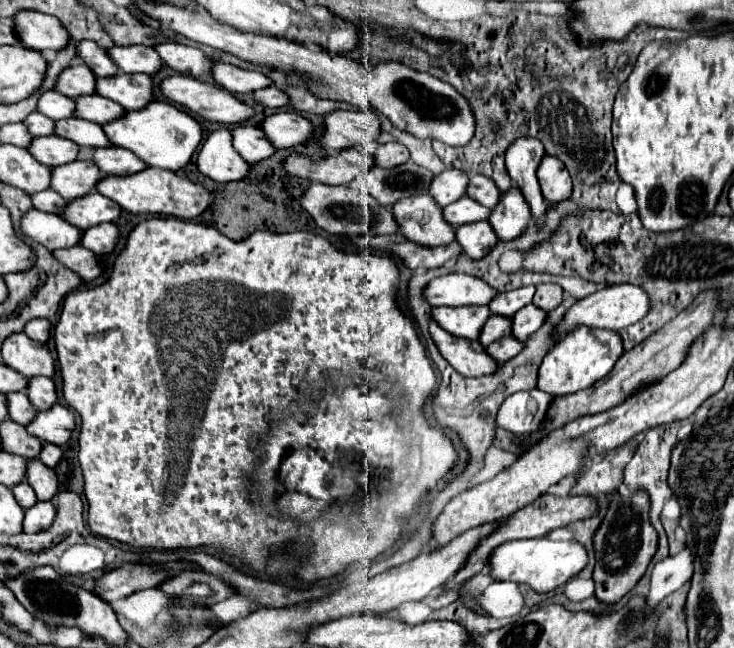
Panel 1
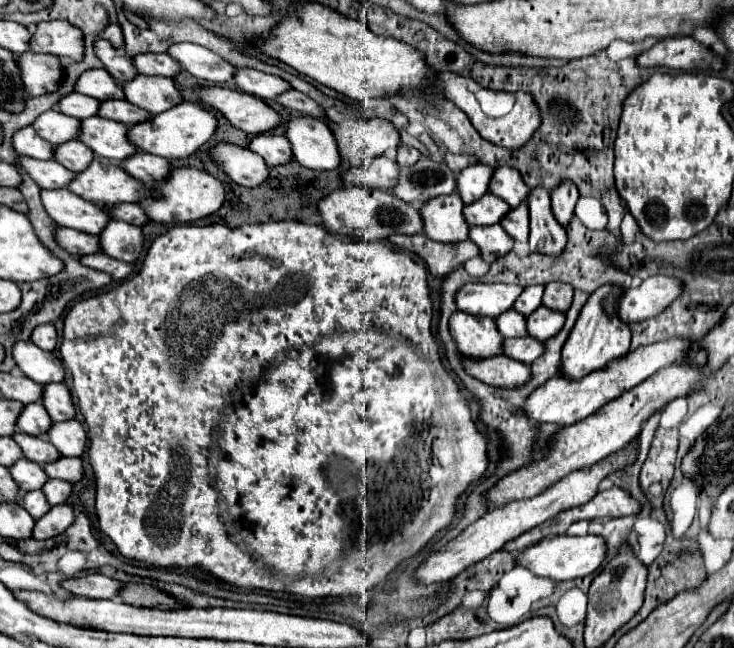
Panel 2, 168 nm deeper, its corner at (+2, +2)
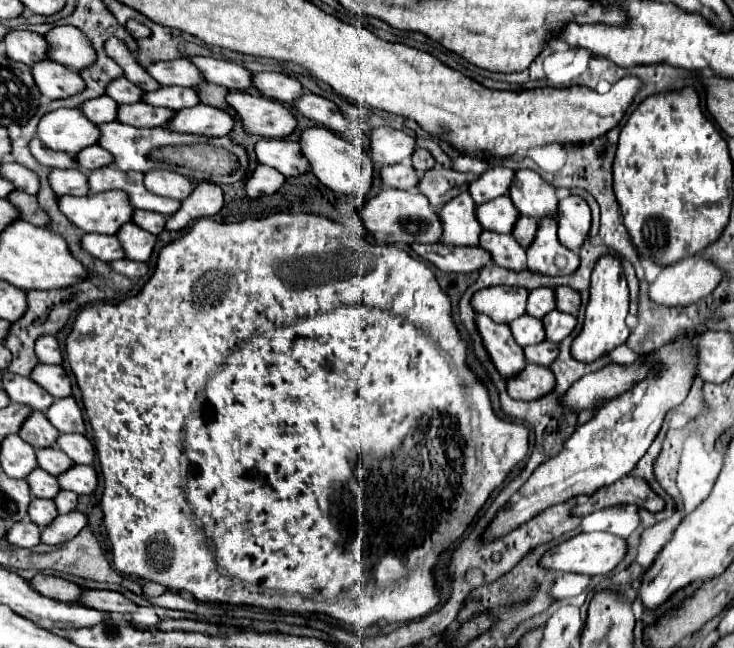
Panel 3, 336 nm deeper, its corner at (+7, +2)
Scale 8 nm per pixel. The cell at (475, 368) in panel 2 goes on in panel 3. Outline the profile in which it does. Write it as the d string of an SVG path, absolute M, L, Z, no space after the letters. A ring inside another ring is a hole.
M526 365L524 373L506 379L506 391L512 399L532 401L554 389L554 377L548 367Z

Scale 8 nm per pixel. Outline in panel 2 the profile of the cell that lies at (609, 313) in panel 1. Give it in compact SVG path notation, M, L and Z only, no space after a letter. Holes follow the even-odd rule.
M653 275L639 287L627 289L619 303L619 317L625 323L645 321L667 309L677 297L681 297L685 283L669 275Z

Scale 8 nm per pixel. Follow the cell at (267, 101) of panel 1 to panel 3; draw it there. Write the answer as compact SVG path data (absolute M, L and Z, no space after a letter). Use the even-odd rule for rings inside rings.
M304 93L298 101L294 101L294 107L298 113L302 113L306 119L312 119L316 121L318 125L324 125L326 129L330 131L336 131L336 133L342 133L348 129L348 121L344 119L344 115L340 113L340 109L320 97L320 95L314 95L314 93Z

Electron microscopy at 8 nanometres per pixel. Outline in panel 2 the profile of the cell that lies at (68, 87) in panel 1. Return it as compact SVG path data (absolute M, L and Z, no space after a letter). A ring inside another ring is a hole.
M91 69L85 71L77 85L75 85L77 93L95 97L99 101L107 101L107 99L125 99L123 93L123 85L117 83L105 69Z

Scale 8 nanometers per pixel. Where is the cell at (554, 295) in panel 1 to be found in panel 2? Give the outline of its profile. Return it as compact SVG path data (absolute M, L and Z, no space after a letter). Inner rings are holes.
M549 283L545 285L543 305L557 311L567 311L573 303L573 287L569 283Z

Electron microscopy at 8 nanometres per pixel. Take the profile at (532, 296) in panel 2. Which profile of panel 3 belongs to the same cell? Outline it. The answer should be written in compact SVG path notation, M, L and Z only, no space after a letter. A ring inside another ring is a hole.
M540 287L540 289L532 289L528 295L528 305L526 305L526 313L542 319L548 311L552 311L554 305L554 289L548 287Z

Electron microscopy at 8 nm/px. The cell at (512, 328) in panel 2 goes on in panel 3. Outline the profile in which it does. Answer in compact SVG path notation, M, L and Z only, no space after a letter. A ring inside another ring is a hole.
M524 315L524 317L518 317L516 321L512 321L510 323L510 331L512 331L512 335L514 335L514 339L516 339L516 343L520 347L544 341L542 321L534 319L530 315Z

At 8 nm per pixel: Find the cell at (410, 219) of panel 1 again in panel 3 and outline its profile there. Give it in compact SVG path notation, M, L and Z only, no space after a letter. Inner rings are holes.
M460 193L448 201L440 211L438 217L442 221L442 237L440 243L444 245L478 245L478 235L482 231L476 215L474 215L474 201L470 193Z

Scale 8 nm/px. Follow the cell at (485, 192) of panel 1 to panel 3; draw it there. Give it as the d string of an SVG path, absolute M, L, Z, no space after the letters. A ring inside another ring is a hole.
M530 169L516 171L512 179L512 189L508 191L508 195L522 215L528 215L534 219L542 219L546 215L556 217L558 199L556 199L554 187L548 185L536 171L530 171Z

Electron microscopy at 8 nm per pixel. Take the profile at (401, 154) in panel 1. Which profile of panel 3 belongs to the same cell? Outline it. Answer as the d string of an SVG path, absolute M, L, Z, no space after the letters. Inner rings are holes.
M416 149L412 153L412 167L416 171L428 171L434 167L434 157L426 149Z

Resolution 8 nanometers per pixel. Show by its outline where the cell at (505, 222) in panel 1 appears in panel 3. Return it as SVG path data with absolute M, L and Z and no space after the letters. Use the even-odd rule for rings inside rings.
M520 215L520 221L516 221L516 229L512 229L512 237L526 249L534 239L536 229L538 229L538 221L534 217Z

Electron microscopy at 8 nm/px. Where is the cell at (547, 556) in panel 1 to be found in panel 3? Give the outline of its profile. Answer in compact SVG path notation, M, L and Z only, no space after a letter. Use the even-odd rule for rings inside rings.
M580 533L576 537L570 537L568 541L552 547L548 553L544 553L544 559L540 559L540 567L548 571L560 571L560 573L582 573L582 575L604 575L610 573L624 557L626 553L626 541L622 537L610 535L610 533Z

